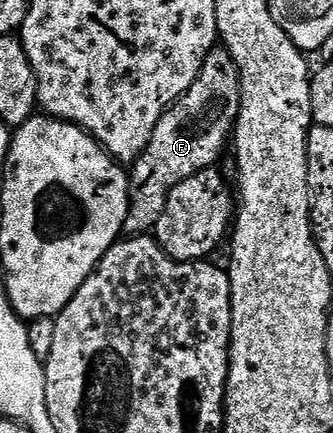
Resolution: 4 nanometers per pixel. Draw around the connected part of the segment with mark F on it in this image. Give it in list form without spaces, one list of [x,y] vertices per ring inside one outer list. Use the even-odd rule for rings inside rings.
[[[221,45],[216,46],[215,50],[208,53],[205,61],[201,65],[201,73],[197,73],[197,81],[193,81],[193,85],[189,85],[189,89],[172,105],[172,107],[162,115],[161,121],[157,123],[154,129],[153,137],[150,138],[149,145],[139,154],[138,159],[135,160],[133,166],[129,171],[129,178],[131,181],[131,188],[129,189],[129,213],[125,217],[125,225],[123,226],[124,232],[128,236],[134,237],[136,235],[146,235],[154,232],[155,223],[161,221],[161,213],[165,213],[165,201],[169,201],[169,193],[173,189],[177,189],[177,185],[181,185],[181,181],[185,181],[189,177],[193,177],[193,173],[201,173],[202,171],[214,168],[215,163],[223,155],[223,150],[228,150],[229,144],[232,142],[235,134],[235,122],[239,116],[239,106],[241,105],[241,81],[239,80],[239,70],[233,61],[233,57]]]

